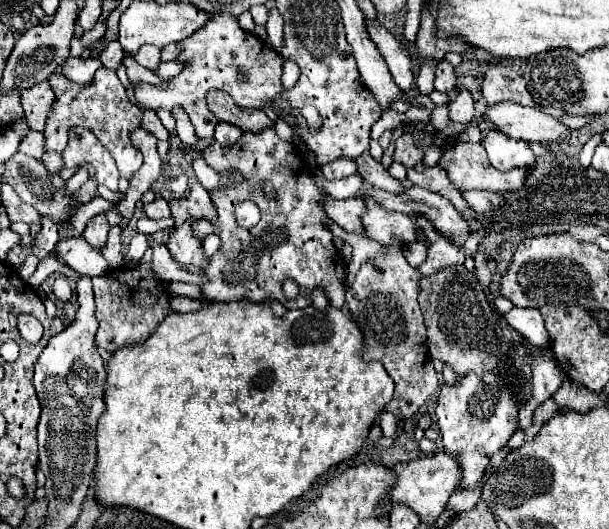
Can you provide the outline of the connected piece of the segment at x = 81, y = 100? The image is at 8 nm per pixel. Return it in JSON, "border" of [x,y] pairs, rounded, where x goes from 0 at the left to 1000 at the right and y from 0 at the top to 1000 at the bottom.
{"border":[[[176,127],[159,130],[149,164],[120,157],[107,142],[94,142],[94,138],[84,142],[80,157],[84,157],[84,164],[94,180],[94,191],[90,191],[87,210],[80,214],[77,233],[74,233],[74,285],[100,289],[107,282],[107,270],[110,270],[110,248],[123,236],[143,240],[146,248],[153,248],[159,255],[159,263],[169,270],[169,278],[192,304],[192,316],[195,316],[195,327],[199,327],[195,361],[205,365],[218,327],[235,308],[235,297],[232,297],[228,282],[222,282],[212,267],[212,251],[232,238],[232,206],[209,187],[205,164],[199,161],[189,134],[182,134]]]}

